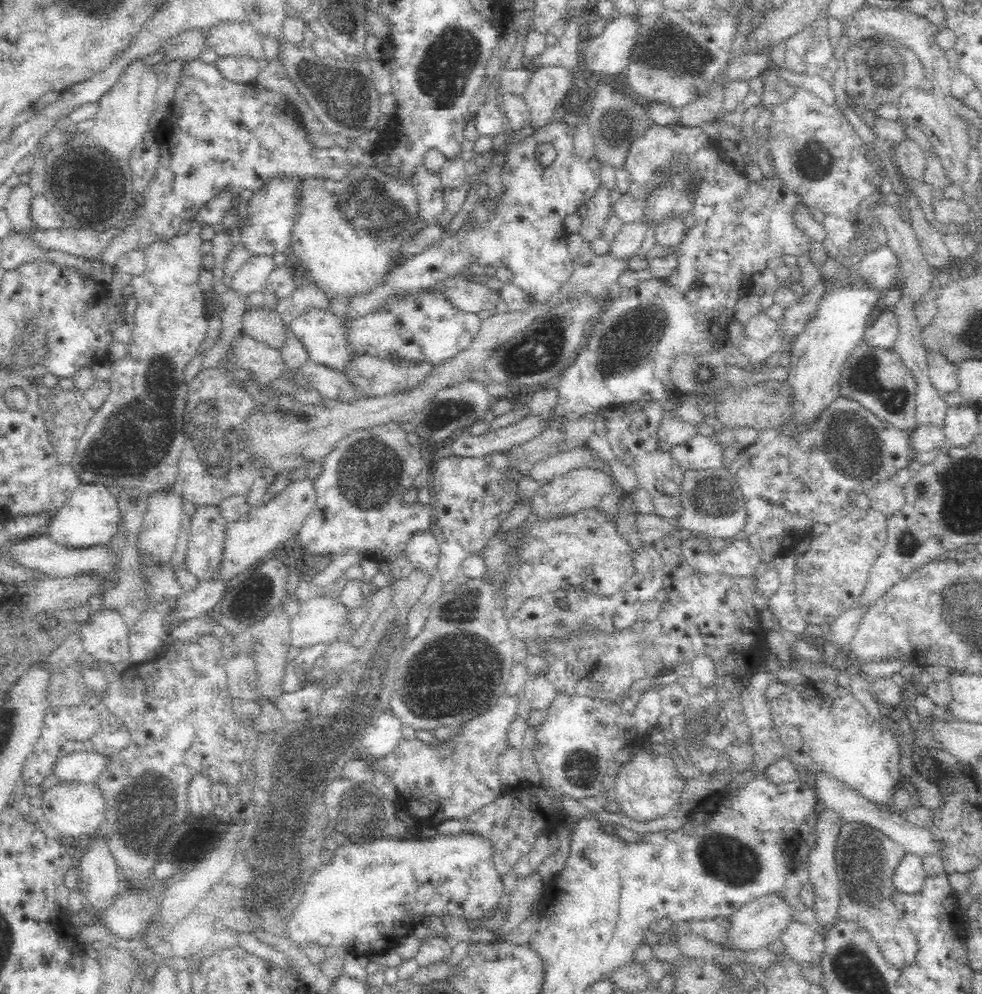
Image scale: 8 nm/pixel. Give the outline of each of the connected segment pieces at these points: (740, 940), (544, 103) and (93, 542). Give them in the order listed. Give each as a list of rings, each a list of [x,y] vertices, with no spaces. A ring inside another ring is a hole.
[[[774,894],[741,904],[733,910],[727,920],[728,928],[726,928],[724,940],[714,943],[726,951],[737,953],[740,950],[742,952],[754,952],[754,950],[767,948],[772,942],[778,939],[782,928],[784,928],[784,924],[790,922],[792,917],[788,915],[788,907]]]
[[[542,63],[538,68],[530,69],[528,84],[526,84],[522,96],[529,107],[530,115],[527,125],[529,130],[544,126],[560,116],[559,106],[565,95],[573,87],[572,75],[576,71],[576,66],[570,66],[564,63]]]
[[[79,484],[74,488],[74,492],[66,498],[64,505],[52,512],[50,521],[42,533],[48,536],[51,542],[68,550],[88,550],[96,546],[106,545],[116,533],[118,522],[119,504],[109,489],[100,484]]]

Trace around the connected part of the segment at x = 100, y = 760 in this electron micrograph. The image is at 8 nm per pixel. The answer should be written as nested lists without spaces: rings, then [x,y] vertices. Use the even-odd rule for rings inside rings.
[[[80,751],[58,756],[50,768],[50,774],[60,783],[82,783],[92,785],[102,772],[106,757],[101,754]]]

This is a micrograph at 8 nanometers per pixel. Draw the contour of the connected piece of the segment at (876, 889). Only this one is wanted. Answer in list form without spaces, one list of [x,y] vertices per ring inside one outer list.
[[[858,820],[843,823],[834,840],[834,864],[841,894],[839,918],[857,920],[868,928],[882,956],[895,969],[911,967],[919,951],[918,936],[910,924],[906,926],[906,916],[890,903],[890,896],[894,893],[890,876],[905,853],[884,832]]]

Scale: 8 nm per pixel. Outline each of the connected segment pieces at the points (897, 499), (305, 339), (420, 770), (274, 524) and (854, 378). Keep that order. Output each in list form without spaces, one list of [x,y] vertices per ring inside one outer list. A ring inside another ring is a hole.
[[[890,477],[874,482],[870,488],[866,488],[865,494],[869,498],[871,508],[886,515],[898,512],[905,504],[901,487]]]
[[[307,308],[292,320],[288,330],[316,364],[342,370],[352,355],[346,347],[341,320],[328,309]]]
[[[500,695],[496,702],[482,714],[460,723],[454,727],[454,734],[440,744],[428,744],[420,739],[401,740],[398,746],[384,758],[373,762],[374,772],[382,772],[388,778],[392,790],[396,790],[396,809],[412,817],[416,830],[422,825],[437,828],[446,820],[461,820],[480,810],[488,810],[490,806],[500,802],[506,792],[498,777],[496,760],[498,755],[509,746],[507,742],[507,727],[515,716],[523,711],[523,701],[520,697]]]
[[[305,478],[288,483],[283,491],[274,494],[271,498],[254,500],[250,510],[243,518],[228,523],[225,527],[219,566],[214,569],[214,573],[209,575],[208,582],[230,584],[263,558],[292,544],[302,524],[312,513],[316,497],[312,479]]]
[[[863,338],[854,344],[840,366],[838,398],[858,402],[880,420],[891,423],[907,433],[918,424],[916,399],[918,381],[893,348],[872,346]]]

